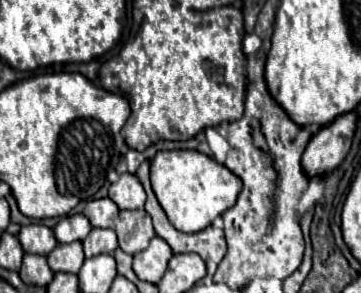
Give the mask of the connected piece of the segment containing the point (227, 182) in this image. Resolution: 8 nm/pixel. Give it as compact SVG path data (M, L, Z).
M161 150L151 160L151 186L169 222L181 232L199 232L217 216L233 208L243 182L225 164L197 150Z

